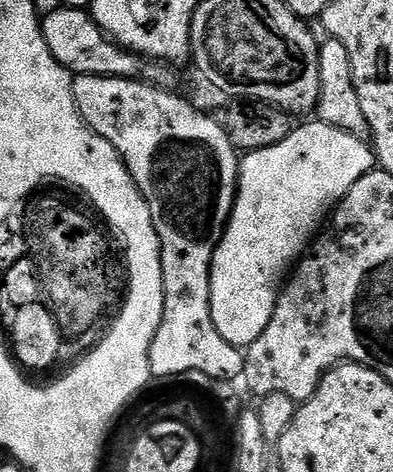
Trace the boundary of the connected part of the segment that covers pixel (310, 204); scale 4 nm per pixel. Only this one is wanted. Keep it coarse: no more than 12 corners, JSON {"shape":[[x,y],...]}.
{"shape":[[298,123],[239,160],[211,318],[248,350],[347,190],[362,137]]}

